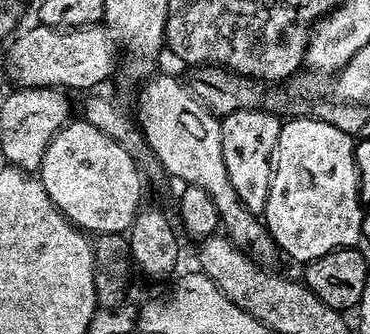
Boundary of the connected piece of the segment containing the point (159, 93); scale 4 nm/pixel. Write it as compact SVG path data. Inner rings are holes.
M161 72L155 73L153 76L145 79L141 83L142 91L138 94L138 116L136 114L136 123L141 130L142 135L146 137L148 142L148 148L156 156L157 160L160 160L160 164L163 165L163 168L169 174L171 179L176 180L179 178L182 181L182 184L186 186L199 186L200 188L204 188L206 192L210 196L212 196L212 202L216 204L216 210L218 212L218 216L220 219L221 229L224 231L224 234L227 238L235 243L242 251L245 251L251 258L254 259L255 262L259 264L270 264L274 258L274 254L276 255L276 247L274 245L274 238L271 236L269 230L266 229L265 221L259 215L253 214L251 210L248 209L246 205L240 200L240 196L236 196L236 188L232 188L232 184L228 180L228 168L224 168L224 144L222 143L222 123L220 121L219 115L212 114L208 107L202 105L201 102L198 101L197 98L194 97L190 92L190 87L187 85L185 81L177 82L176 79L173 78L170 74L161 74Z

